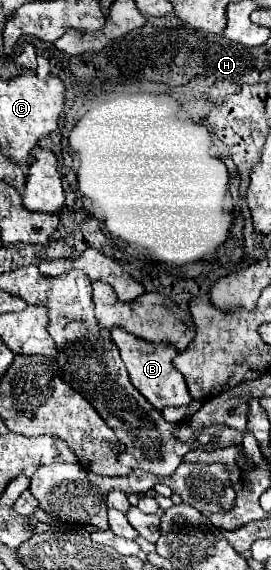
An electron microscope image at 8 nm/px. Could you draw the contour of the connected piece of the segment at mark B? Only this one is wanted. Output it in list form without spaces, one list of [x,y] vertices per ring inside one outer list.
[[[111,328],[111,338],[117,344],[121,352],[121,360],[125,362],[133,386],[159,410],[167,406],[187,406],[191,402],[187,384],[179,370],[173,366],[173,358],[177,354],[177,348],[173,344],[149,344],[147,340],[139,336],[131,336],[125,328]]]

